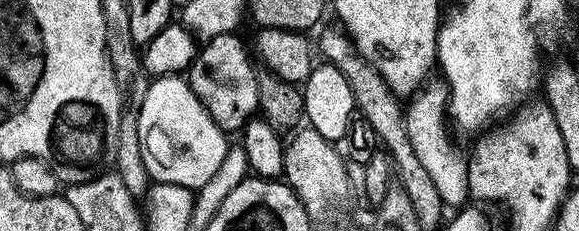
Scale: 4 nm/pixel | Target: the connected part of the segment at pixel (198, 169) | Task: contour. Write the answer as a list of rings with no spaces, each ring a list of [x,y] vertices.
[[[159,76],[151,83],[139,113],[141,160],[155,182],[198,188],[217,172],[229,149],[228,135],[205,112],[186,77]]]

